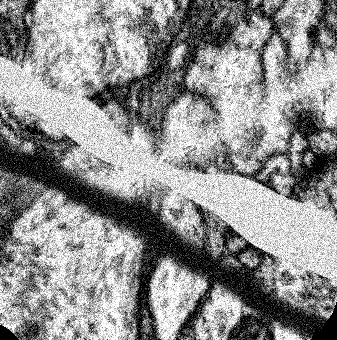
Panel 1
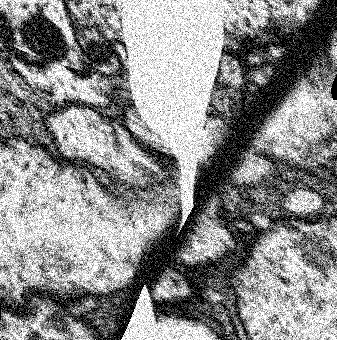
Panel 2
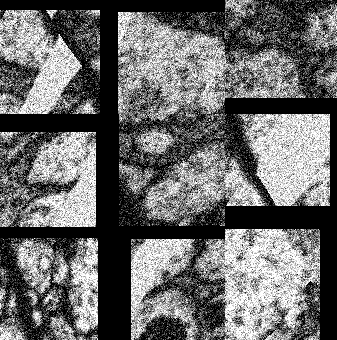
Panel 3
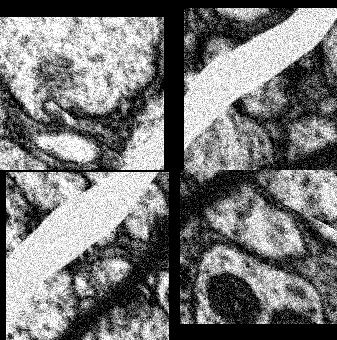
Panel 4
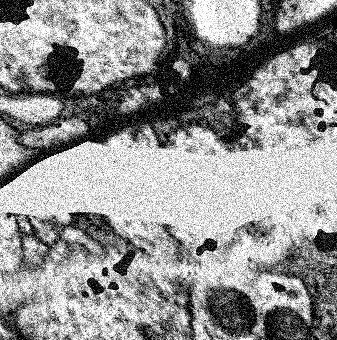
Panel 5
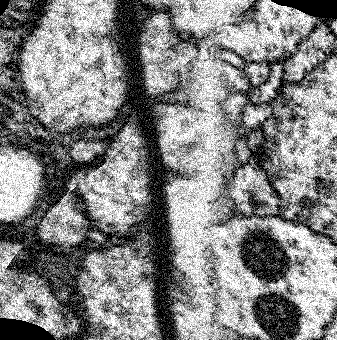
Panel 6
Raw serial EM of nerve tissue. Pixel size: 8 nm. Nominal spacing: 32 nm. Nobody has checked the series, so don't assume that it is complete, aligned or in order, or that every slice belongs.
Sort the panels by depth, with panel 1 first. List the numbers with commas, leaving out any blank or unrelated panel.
1, 2, 3, 4, 5, 6

